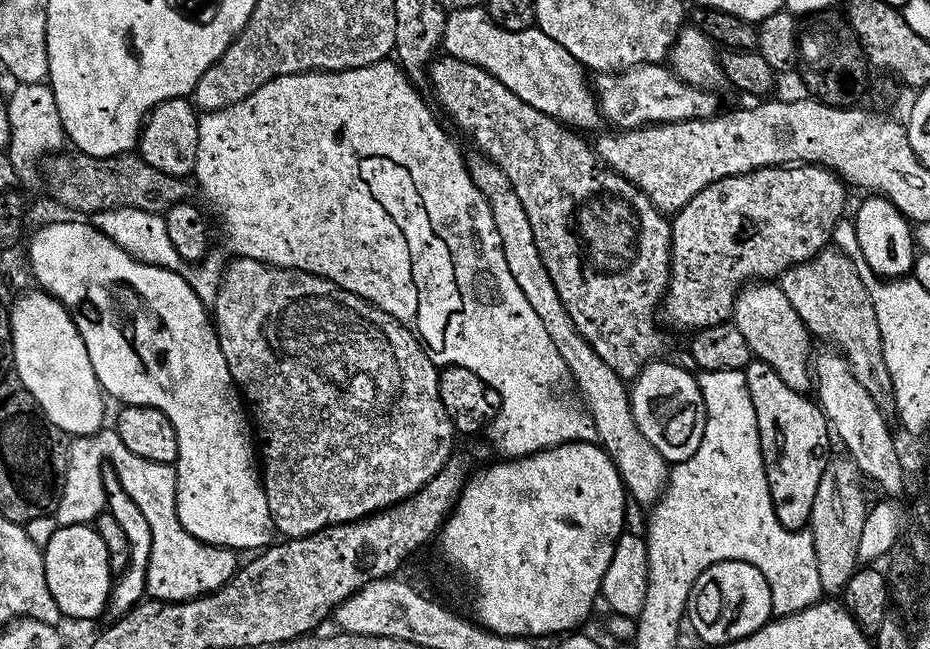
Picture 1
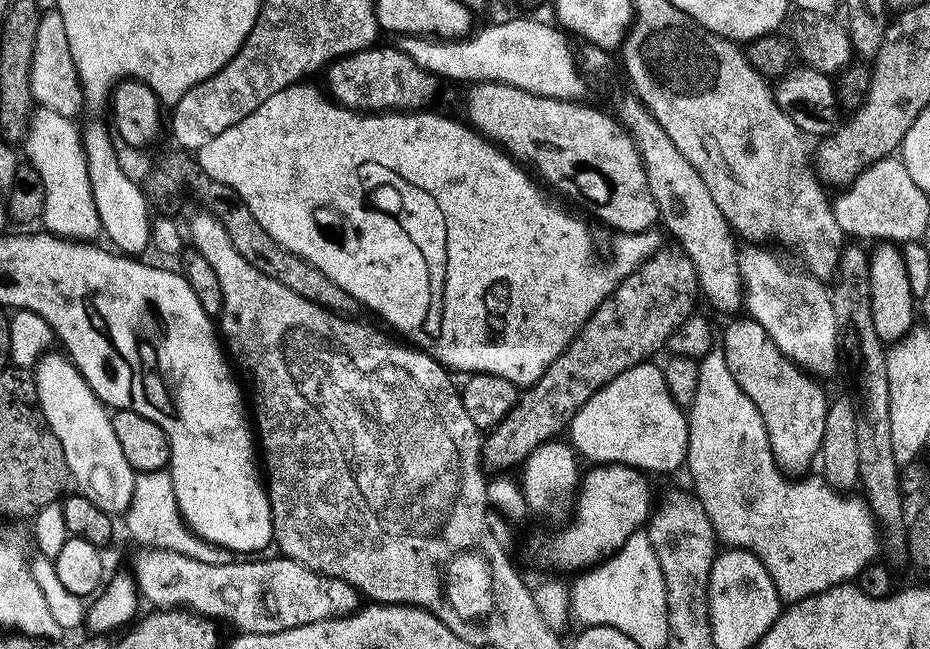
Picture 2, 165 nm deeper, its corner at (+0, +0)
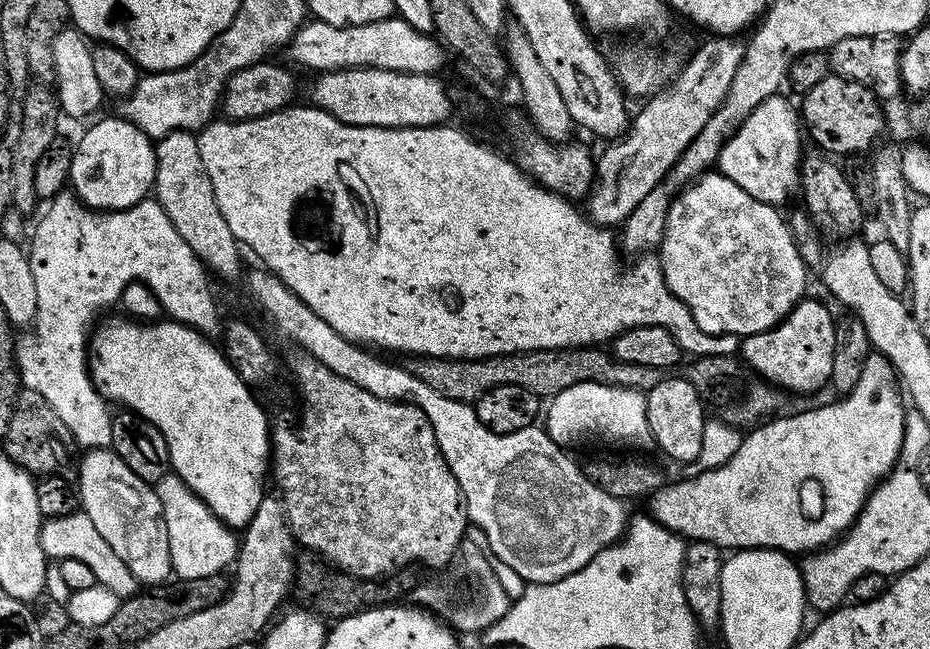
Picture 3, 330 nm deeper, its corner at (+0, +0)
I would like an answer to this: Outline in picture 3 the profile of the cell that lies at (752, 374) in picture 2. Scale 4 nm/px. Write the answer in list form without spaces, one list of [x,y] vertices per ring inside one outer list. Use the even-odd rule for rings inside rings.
[[[804,298],[800,303],[794,305],[786,319],[775,324],[770,330],[743,337],[739,341],[738,352],[747,367],[757,372],[769,384],[775,384],[777,388],[785,393],[816,392],[823,384],[827,385],[831,381],[835,341],[836,320],[834,315],[832,316],[831,310],[820,300]]]

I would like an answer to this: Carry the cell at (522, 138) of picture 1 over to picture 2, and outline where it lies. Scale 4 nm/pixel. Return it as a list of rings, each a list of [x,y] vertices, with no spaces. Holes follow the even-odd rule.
[[[380,47],[364,48],[328,65],[327,95],[340,107],[361,114],[384,114],[389,110],[399,110],[407,114],[431,105],[428,103],[435,98],[436,91],[440,88],[441,81],[438,77],[419,68],[399,47]]]

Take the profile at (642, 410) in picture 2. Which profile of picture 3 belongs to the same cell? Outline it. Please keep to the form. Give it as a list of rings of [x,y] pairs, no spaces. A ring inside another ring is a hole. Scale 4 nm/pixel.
[[[578,383],[551,397],[544,410],[544,429],[563,448],[592,436],[628,448],[652,448],[654,435],[647,418],[646,395],[640,389],[604,383]]]

